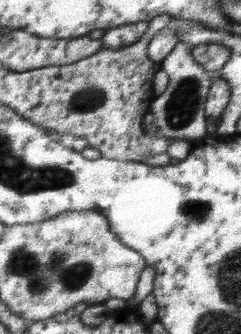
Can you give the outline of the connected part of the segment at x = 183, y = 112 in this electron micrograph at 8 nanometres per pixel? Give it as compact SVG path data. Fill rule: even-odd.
M180 42L161 62L161 67L167 73L169 81L166 90L155 97L151 108L160 134L165 138L204 140L207 135L204 107L214 76L194 60L192 50L184 42Z

